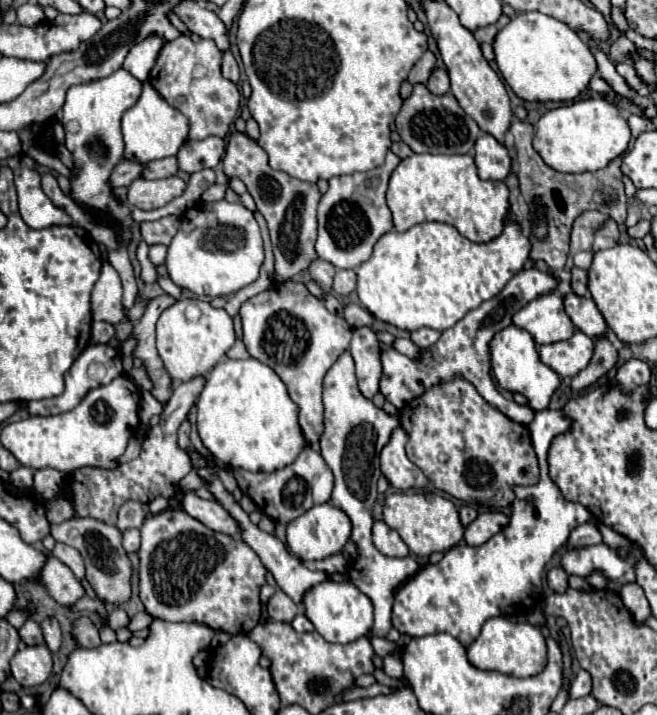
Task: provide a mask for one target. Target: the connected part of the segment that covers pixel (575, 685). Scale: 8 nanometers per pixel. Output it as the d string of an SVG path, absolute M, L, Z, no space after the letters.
M580 670L576 674L576 678L572 680L572 686L570 686L570 698L582 698L582 696L588 696L592 690L592 680L590 680L590 674L586 670Z

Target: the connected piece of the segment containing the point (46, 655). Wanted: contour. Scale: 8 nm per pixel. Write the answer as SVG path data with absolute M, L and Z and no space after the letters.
M46 644L22 646L12 658L12 676L24 686L42 684L52 672L52 654Z

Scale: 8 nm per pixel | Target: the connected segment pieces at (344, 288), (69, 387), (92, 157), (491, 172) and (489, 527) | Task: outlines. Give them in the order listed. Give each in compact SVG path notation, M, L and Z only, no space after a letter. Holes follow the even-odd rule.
M336 270L332 292L340 296L348 296L356 288L356 272L354 270Z
M94 344L94 346L88 346L78 358L76 362L72 364L72 368L66 372L64 380L66 380L66 390L56 396L56 398L48 398L48 400L34 400L34 402L28 402L28 412L30 416L52 416L52 414L62 414L62 412L68 412L72 408L76 408L80 404L80 400L86 396L88 390L92 388L98 388L98 386L104 386L104 384L110 384L116 376L120 376L124 372L122 368L122 356L120 356L120 350L114 348L114 346L106 346L106 344Z
M120 68L106 78L80 84L80 86L72 86L62 106L66 148L72 154L72 162L74 162L74 168L70 170L72 172L70 198L76 204L86 206L88 212L96 216L104 216L100 220L114 228L116 240L122 246L128 246L132 240L134 220L132 220L130 208L114 196L112 186L110 186L110 174L114 166L118 164L118 160L122 160L124 156L120 118L130 106L134 106L134 102L138 102L140 94L142 94L142 82L138 82L138 78L134 78L128 70ZM100 142L102 142L102 150L100 150Z
M482 134L478 138L474 158L478 166L478 176L482 180L506 180L506 176L510 174L512 158L508 154L508 148L490 134Z
M486 512L480 514L464 532L464 540L468 546L482 546L484 542L488 542L494 534L502 532L506 526L510 524L508 516L500 514L500 512Z

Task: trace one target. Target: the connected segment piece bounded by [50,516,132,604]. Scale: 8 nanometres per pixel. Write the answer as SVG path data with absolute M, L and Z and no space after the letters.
M72 518L60 524L52 524L52 538L56 542L64 542L68 546L74 546L86 564L86 580L94 586L100 600L122 604L130 598L130 576L132 576L132 564L122 548L122 534L116 526L110 526L96 518Z

